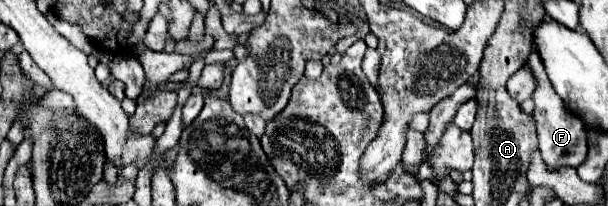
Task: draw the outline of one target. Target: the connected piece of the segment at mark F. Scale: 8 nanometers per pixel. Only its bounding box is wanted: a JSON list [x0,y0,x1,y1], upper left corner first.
[526,47,588,167]

